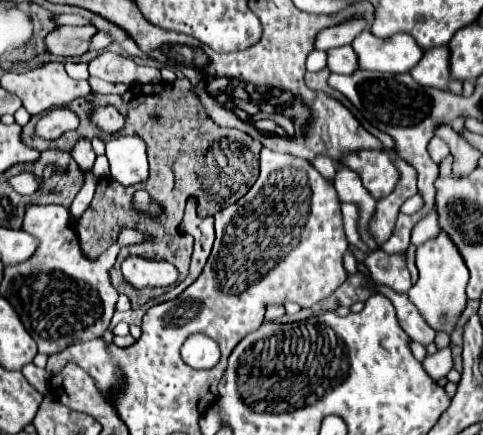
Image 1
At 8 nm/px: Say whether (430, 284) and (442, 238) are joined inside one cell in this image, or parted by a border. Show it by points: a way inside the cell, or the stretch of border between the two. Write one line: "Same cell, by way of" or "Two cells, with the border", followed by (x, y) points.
Same cell, by way of (443, 275)

